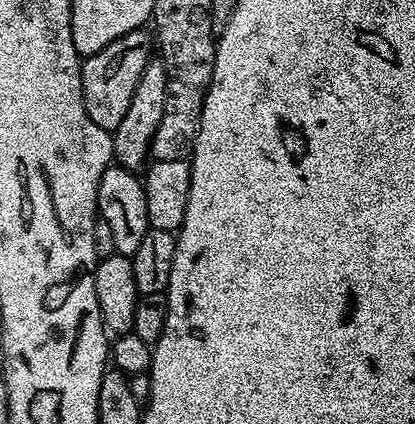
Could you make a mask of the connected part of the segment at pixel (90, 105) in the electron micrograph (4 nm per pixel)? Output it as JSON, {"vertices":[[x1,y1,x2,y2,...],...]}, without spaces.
{"vertices":[[142,29,127,33,82,62,81,84,85,108,91,121,110,133,117,130,119,121,123,121,123,116,131,105,131,97,135,97,135,85,139,85,139,77,143,77,143,69,150,61,151,35,147,32,148,30]]}

